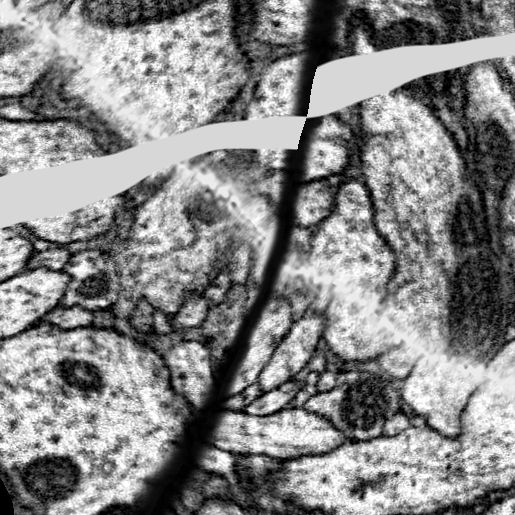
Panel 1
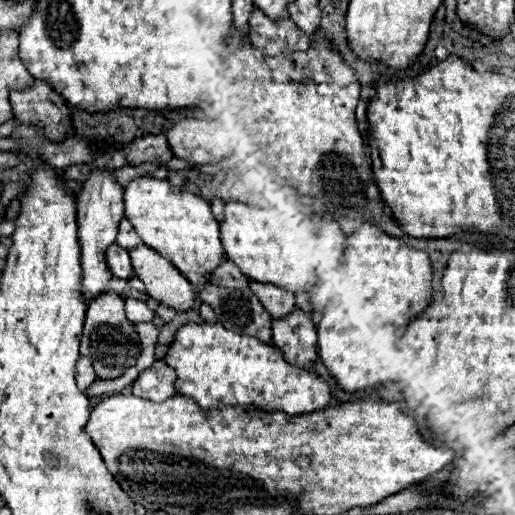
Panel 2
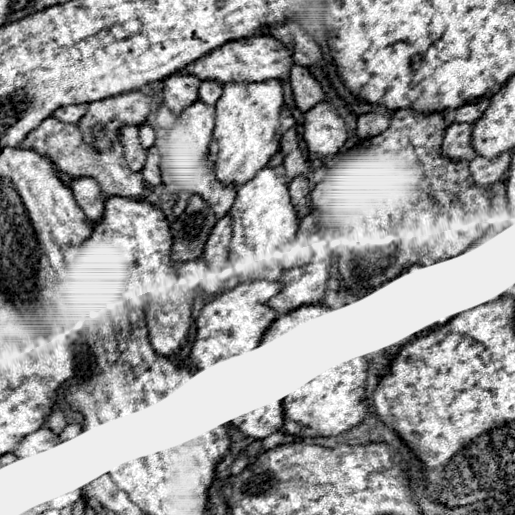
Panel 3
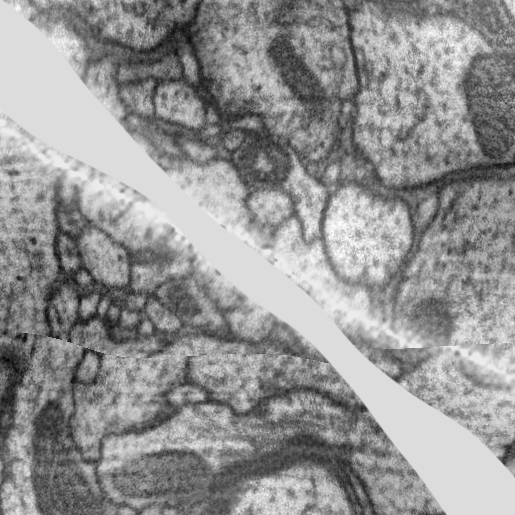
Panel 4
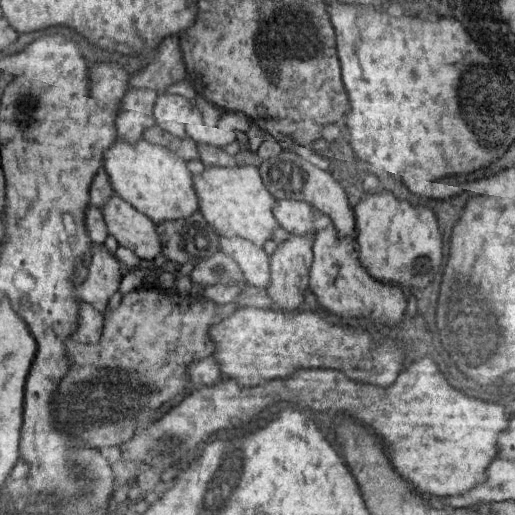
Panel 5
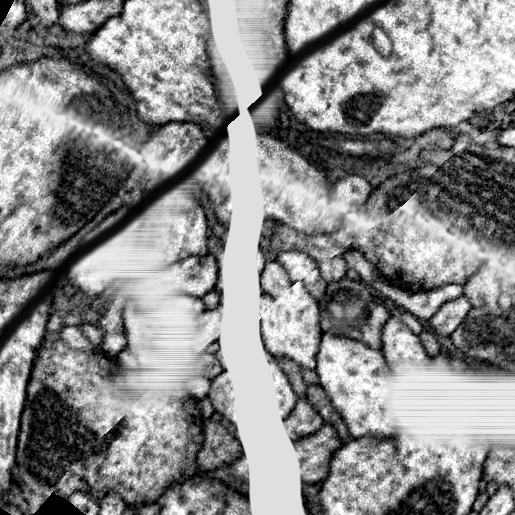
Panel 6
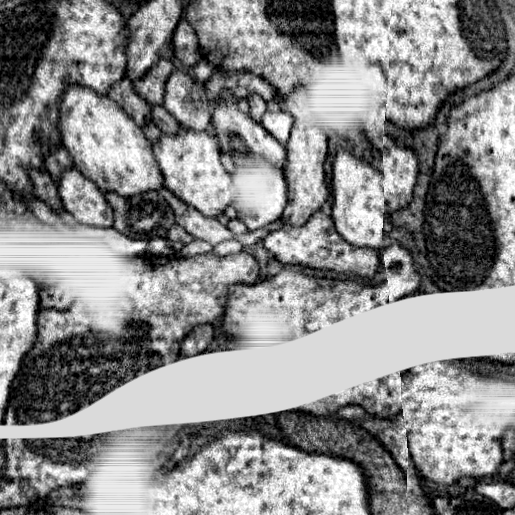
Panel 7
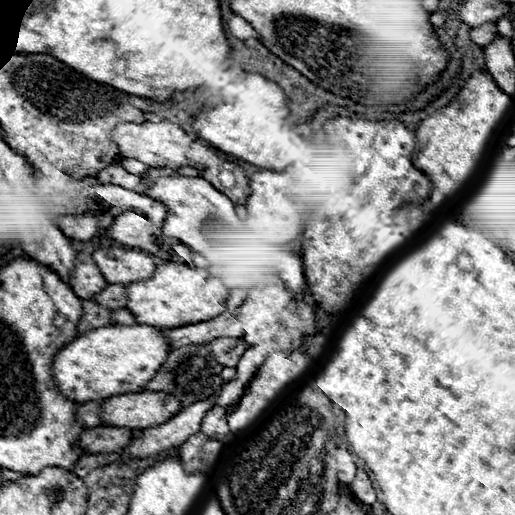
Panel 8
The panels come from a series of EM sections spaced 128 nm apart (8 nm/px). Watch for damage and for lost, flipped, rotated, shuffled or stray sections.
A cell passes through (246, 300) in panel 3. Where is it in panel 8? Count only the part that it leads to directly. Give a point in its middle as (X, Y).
(276, 203)

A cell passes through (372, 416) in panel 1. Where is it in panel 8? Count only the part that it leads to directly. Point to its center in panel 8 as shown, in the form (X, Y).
(215, 424)

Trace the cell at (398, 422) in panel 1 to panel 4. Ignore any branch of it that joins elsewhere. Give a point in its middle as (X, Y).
(86, 371)

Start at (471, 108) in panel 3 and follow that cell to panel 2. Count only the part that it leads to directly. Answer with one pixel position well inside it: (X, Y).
(243, 4)

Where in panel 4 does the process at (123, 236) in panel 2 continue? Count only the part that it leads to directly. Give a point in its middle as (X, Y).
(70, 222)

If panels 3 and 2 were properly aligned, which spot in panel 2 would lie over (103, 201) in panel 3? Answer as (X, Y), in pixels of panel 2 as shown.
(173, 370)

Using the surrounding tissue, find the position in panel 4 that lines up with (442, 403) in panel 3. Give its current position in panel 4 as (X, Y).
(428, 142)

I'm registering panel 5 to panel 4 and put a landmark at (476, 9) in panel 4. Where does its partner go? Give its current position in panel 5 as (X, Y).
(476, 27)

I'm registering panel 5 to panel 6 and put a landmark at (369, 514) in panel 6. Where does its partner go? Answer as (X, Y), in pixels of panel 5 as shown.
(44, 51)

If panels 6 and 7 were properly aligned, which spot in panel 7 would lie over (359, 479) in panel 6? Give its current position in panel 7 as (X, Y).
(80, 60)

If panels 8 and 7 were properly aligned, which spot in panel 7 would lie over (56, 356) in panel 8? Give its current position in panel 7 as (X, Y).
(69, 73)

